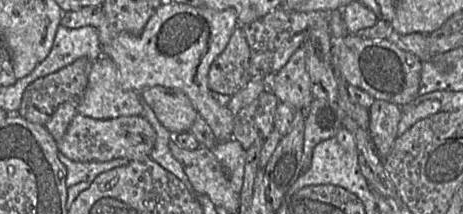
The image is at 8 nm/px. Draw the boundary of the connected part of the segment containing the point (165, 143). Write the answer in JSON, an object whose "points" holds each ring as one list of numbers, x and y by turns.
{"points":[[140,93,140,96,143,107,142,117,149,122,156,132,156,142,150,157,164,169,175,175,189,188,188,177,180,162,173,156,169,147,173,135,159,122,153,110,143,100,142,93]]}

